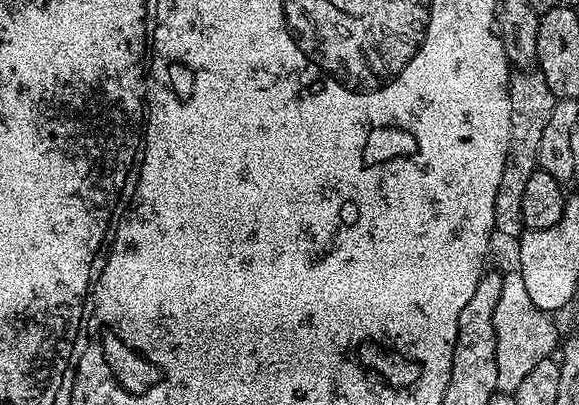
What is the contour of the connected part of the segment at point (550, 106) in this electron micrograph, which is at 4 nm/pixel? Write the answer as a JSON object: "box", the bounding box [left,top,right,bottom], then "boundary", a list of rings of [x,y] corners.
{"box":[493,70,558,240],"boundary":[[[533,70],[514,73],[509,80],[511,100],[511,140],[509,155],[503,168],[503,180],[499,180],[499,192],[495,192],[495,220],[493,229],[498,235],[516,240],[520,238],[523,224],[523,192],[527,180],[539,169],[539,139],[543,137],[543,127],[547,124],[558,98],[547,88],[545,77]]]}

